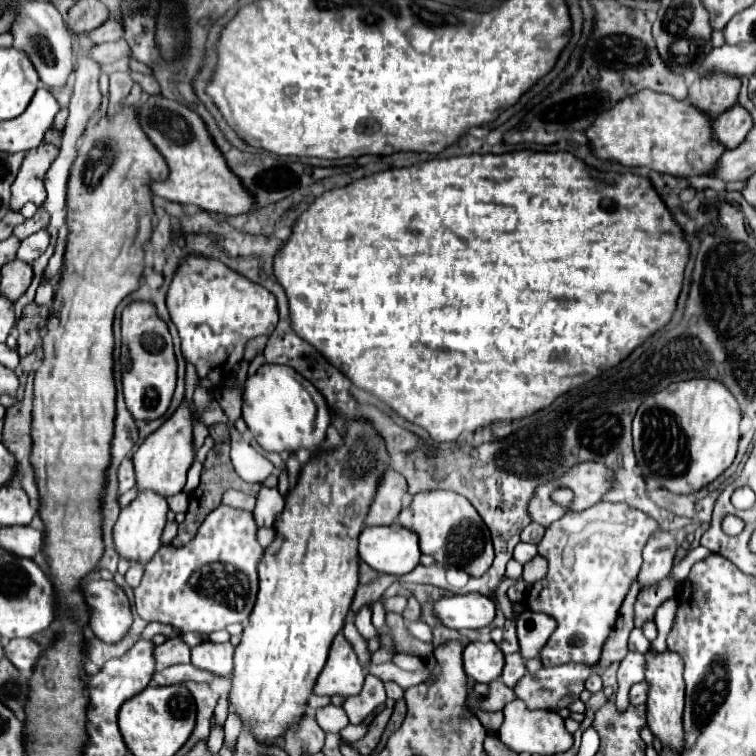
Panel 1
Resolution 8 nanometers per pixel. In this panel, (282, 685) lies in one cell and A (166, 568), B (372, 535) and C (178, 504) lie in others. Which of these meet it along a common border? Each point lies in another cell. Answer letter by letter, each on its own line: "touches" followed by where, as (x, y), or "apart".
A: touches (257, 587)
B: touches (357, 544)
C: apart

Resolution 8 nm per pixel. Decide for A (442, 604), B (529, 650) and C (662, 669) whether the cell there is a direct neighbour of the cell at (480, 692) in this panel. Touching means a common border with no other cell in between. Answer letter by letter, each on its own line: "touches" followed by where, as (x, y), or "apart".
A: apart
B: apart
C: apart

